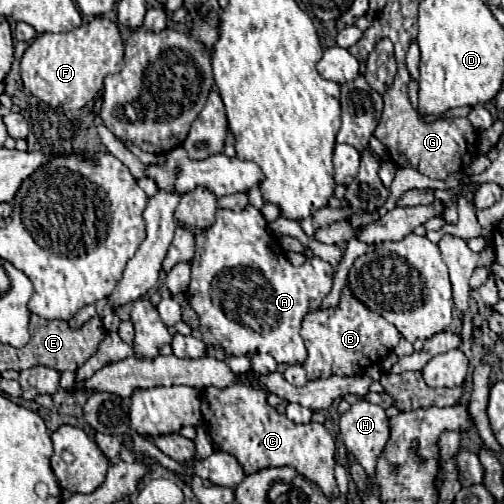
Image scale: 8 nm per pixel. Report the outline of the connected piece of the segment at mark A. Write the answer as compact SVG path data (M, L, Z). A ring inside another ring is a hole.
M247 206L247 210L241 210L241 212L233 212L233 210L223 210L223 208L217 208L217 220L211 228L207 228L207 232L203 236L197 236L197 250L195 250L195 258L191 260L191 284L189 284L189 302L193 306L193 310L197 312L199 316L199 322L201 326L207 326L211 330L211 334L217 338L217 342L225 348L225 352L229 356L247 356L249 352L267 352L271 354L277 362L283 362L283 364L303 364L307 360L307 350L305 350L305 344L303 344L303 338L301 338L301 324L303 324L303 318L305 314L309 312L315 312L319 310L321 302L325 300L325 296L331 292L331 286L333 286L333 266L323 262L321 258L313 256L313 258L307 258L305 264L301 264L301 268L293 268L293 264L285 258L285 252L281 250L279 242L275 240L273 242L273 236L267 232L267 220L263 218L261 210L257 210L255 206Z

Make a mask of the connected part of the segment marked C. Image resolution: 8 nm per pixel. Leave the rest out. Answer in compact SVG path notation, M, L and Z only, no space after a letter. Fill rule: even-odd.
M253 372L239 376L239 382L227 388L209 386L201 396L201 414L213 444L221 452L229 452L243 466L245 474L253 474L271 466L293 466L307 480L315 482L331 500L339 496L333 476L335 470L335 442L327 428L317 422L295 424L285 414L267 404L270 394L263 386L253 386Z

